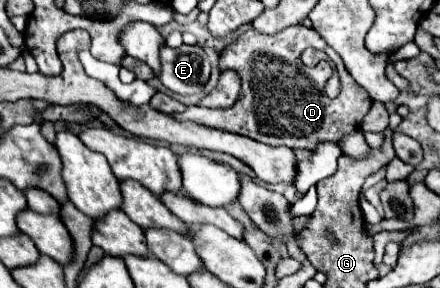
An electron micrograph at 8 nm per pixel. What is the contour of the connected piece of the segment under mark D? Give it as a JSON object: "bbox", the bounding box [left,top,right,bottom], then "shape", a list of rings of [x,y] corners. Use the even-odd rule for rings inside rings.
{"bbox":[172,25,372,151],"shape":[[[302,25],[286,27],[276,35],[264,35],[248,29],[234,43],[222,49],[218,67],[220,71],[230,69],[240,75],[242,87],[236,103],[228,109],[188,107],[184,113],[172,115],[174,119],[246,135],[266,145],[286,145],[310,151],[318,141],[338,143],[346,133],[360,129],[364,115],[372,107],[368,93],[344,71],[344,63],[340,63],[336,51],[332,51],[332,47],[328,47],[328,43],[314,29]],[[306,47],[322,49],[334,61],[342,83],[342,91],[336,99],[330,99],[324,93],[324,71],[310,69],[300,61],[300,53]]]}

